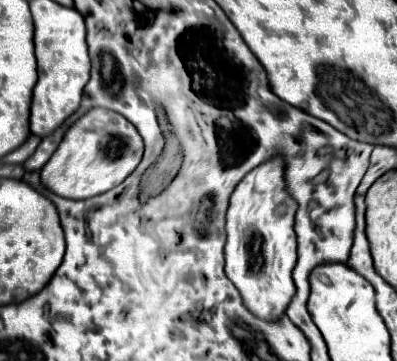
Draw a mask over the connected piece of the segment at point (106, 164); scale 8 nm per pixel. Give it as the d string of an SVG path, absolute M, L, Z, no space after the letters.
M91 108L65 132L61 144L41 168L41 182L61 198L85 200L119 186L137 168L141 158L143 138L135 126L117 112Z

